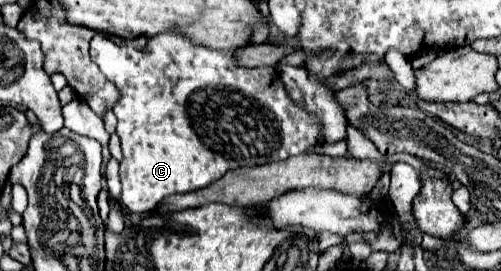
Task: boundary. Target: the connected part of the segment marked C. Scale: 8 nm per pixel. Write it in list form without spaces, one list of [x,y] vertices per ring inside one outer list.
[[[176,30],[158,34],[148,40],[144,50],[136,50],[114,44],[108,36],[98,32],[90,42],[90,56],[98,64],[100,72],[122,92],[120,102],[114,106],[114,114],[118,118],[116,134],[120,136],[124,154],[120,162],[120,202],[128,212],[154,212],[170,194],[206,188],[228,170],[242,168],[246,164],[260,166],[280,162],[290,156],[304,154],[308,148],[322,142],[318,118],[292,104],[280,84],[278,72],[274,68],[242,68],[234,60],[234,50],[196,46]]]

